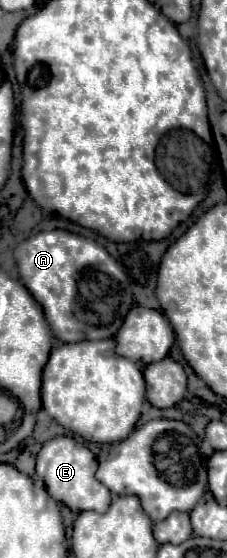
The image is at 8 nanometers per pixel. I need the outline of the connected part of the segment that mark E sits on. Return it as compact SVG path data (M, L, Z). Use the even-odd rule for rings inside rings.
M57 436L45 442L37 454L37 466L45 466L43 480L49 494L57 502L67 504L73 512L83 512L83 510L105 512L109 508L111 492L95 478L95 470L97 470L95 454L83 444L75 442L71 436Z

